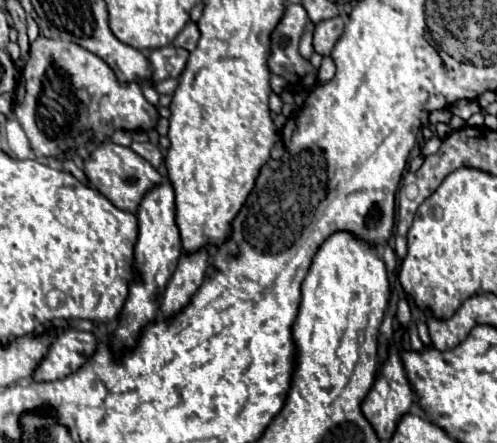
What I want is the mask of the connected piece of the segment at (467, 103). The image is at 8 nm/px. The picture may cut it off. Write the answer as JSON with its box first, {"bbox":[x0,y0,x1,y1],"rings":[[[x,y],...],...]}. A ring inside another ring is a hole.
{"bbox":[450,100,480,120],"rings":[[[458,100],[458,102],[454,102],[450,106],[450,112],[460,116],[460,118],[464,118],[464,120],[468,120],[472,114],[480,112],[480,106],[478,106],[476,100]]]}

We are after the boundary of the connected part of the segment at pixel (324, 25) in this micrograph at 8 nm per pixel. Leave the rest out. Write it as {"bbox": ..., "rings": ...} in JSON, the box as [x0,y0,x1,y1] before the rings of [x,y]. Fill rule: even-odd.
{"bbox":[314,18,344,56],"rings":[[[332,18],[332,20],[324,20],[320,24],[316,24],[314,28],[314,52],[318,52],[320,56],[330,56],[336,40],[340,38],[344,30],[344,22],[342,18]]]}

